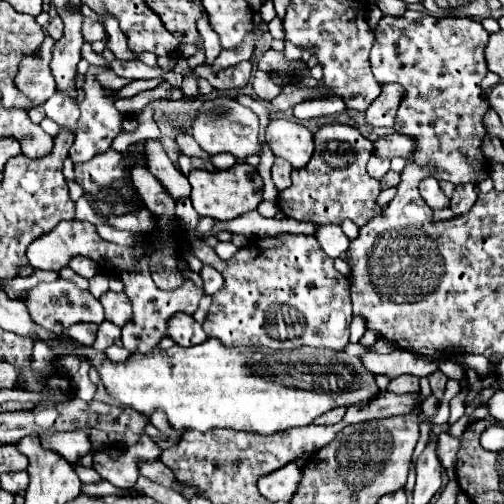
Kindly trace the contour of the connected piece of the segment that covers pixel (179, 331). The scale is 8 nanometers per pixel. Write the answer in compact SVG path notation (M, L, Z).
M176 313L176 317L172 317L172 323L168 323L166 335L172 337L182 347L198 345L208 339L202 325L192 315L186 315L186 313Z

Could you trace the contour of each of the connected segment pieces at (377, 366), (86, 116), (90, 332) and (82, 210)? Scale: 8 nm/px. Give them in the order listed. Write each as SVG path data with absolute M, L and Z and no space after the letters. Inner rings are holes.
M394 349L388 355L368 351L368 353L360 355L360 359L370 373L376 373L376 375L380 373L380 375L386 375L388 379L394 379L402 373L412 373L416 377L426 377L426 375L430 375L438 369L436 361L418 357L418 355L412 355L408 351L400 351L400 349Z
M86 75L86 99L80 103L80 119L78 119L78 127L76 127L76 141L72 145L70 151L70 159L74 163L86 163L92 157L96 157L98 153L104 153L110 149L112 139L120 133L120 121L122 121L122 113L116 111L112 107L112 99L106 99L102 93L102 85L96 81L94 75Z
M76 323L76 325L68 327L64 331L64 335L70 335L74 341L78 341L82 345L92 345L96 341L96 331L98 331L98 325L94 325L94 323Z
M84 194L76 201L75 220L87 221L93 225L107 225L107 216L97 215L91 203L90 195Z

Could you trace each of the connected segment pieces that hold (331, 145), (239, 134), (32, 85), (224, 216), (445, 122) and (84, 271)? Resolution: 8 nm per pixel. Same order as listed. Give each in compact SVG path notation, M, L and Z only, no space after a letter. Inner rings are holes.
M330 123L314 133L314 155L304 169L292 171L292 185L278 195L278 209L296 221L312 221L316 225L336 223L344 219L354 221L358 227L366 225L372 217L380 215L384 207L376 203L380 195L380 181L372 179L366 171L372 141L362 137L356 127Z
M212 97L202 101L196 115L192 117L192 137L208 155L232 153L238 161L246 161L252 155L260 155L262 143L258 139L258 133L260 133L258 115L252 109L228 97Z
M48 35L44 39L44 43L40 45L40 49L38 49L40 59L24 57L24 63L20 65L20 73L16 75L16 85L20 85L20 89L24 89L24 93L28 93L28 97L32 97L32 101L40 101L40 105L56 89L52 71L48 67L50 59L52 59L52 47L54 47L54 43L56 41Z
M236 163L234 167L222 171L206 171L206 169L194 169L188 175L188 181L192 185L192 205L198 215L202 217L214 217L220 221L230 221L246 211L252 211L262 201L262 179L258 171L248 163Z
M406 11L402 17L382 17L376 27L376 41L370 53L374 79L388 83L388 77L394 77L394 83L404 87L404 97L398 107L394 129L402 135L416 139L414 161L418 165L432 165L438 171L438 179L452 181L454 185L466 181L482 181L488 171L488 163L480 151L480 143L486 135L482 125L482 113L488 109L488 103L482 101L482 79L488 71L484 49L488 43L488 31L476 19L468 17L444 17L436 19L424 11Z
M72 257L70 259L70 263L68 263L80 277L86 277L86 279L90 279L92 275L96 275L98 273L98 267L94 267L94 263L90 261L90 259L86 259L86 257Z

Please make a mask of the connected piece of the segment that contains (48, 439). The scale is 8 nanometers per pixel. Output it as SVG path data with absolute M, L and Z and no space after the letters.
M68 431L68 433L40 433L40 443L60 453L66 461L76 463L80 457L92 451L90 437L86 431Z

